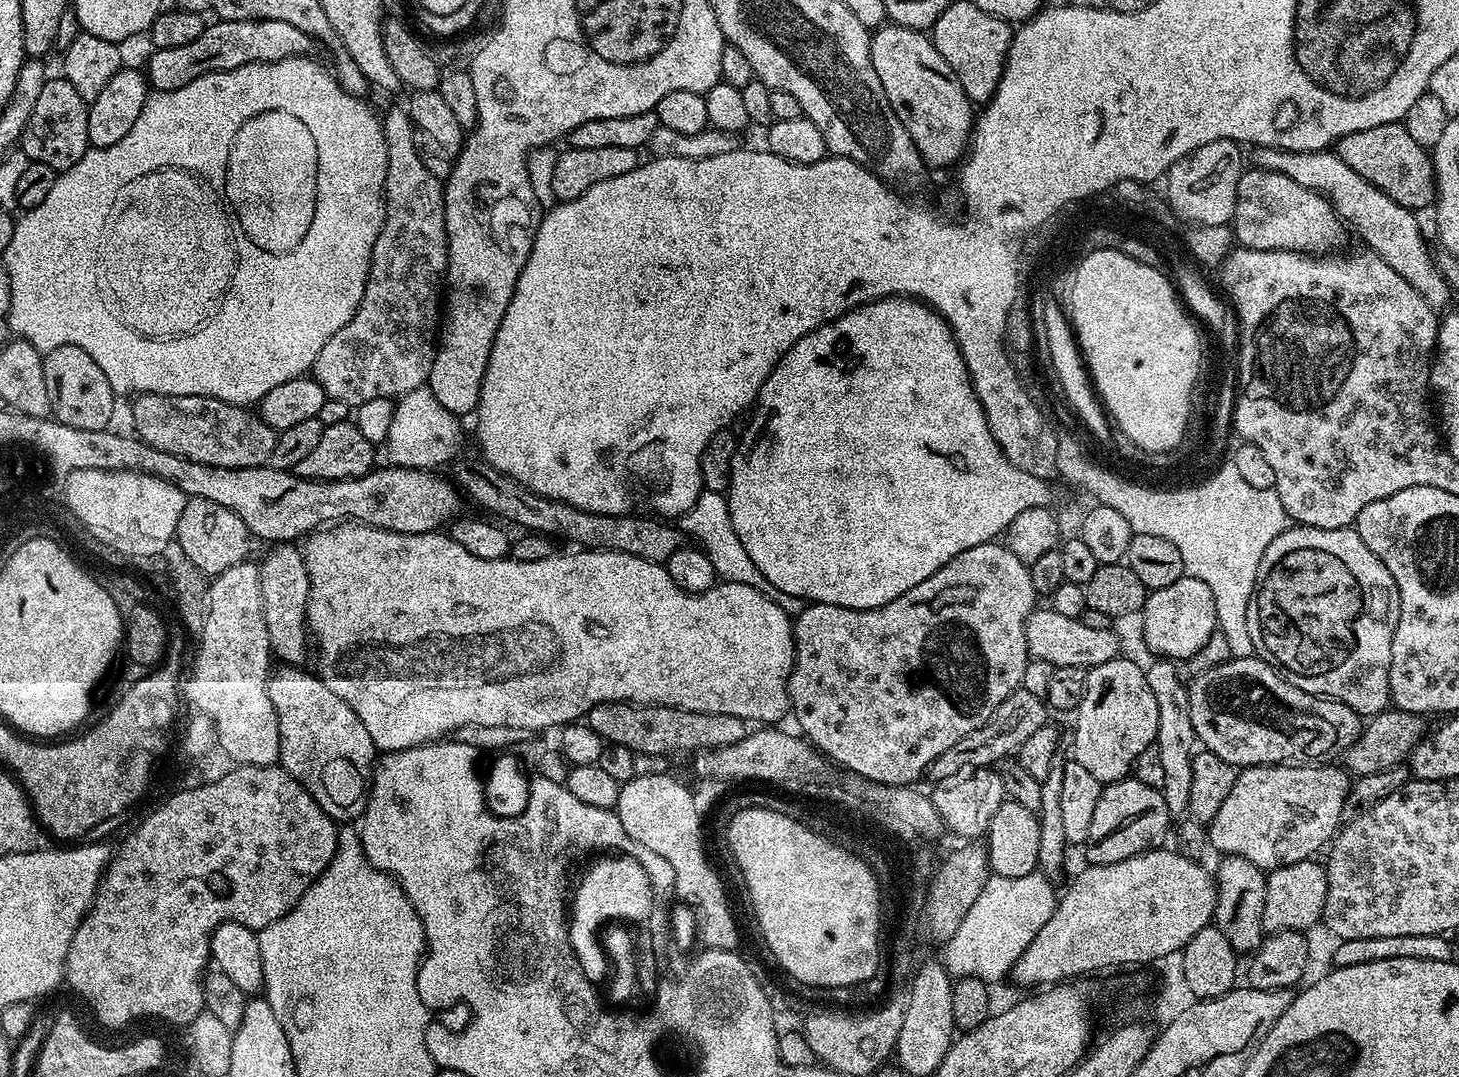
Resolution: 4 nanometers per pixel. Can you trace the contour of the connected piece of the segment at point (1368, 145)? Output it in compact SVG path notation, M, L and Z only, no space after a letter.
M1402 122L1386 123L1346 135L1336 141L1334 151L1355 173L1382 189L1403 208L1421 210L1435 201L1436 173L1431 155L1414 141Z

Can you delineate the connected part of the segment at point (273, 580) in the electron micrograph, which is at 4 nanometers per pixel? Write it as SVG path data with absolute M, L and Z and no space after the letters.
M280 542L277 543L273 548L275 548L274 551L272 551L264 560L263 562L260 562L259 569L260 569L260 589L262 590L262 598L263 598L263 617L266 618L266 630L267 634L270 637L270 649L273 652L273 657L280 661L281 663L284 663L285 665L295 665L300 666L304 664L304 660L307 658L309 659L310 656L310 650L308 652L307 646L309 648L310 646L310 634L307 630L307 606L308 606L308 600L309 600L309 572L306 570L305 566L305 560L304 555L301 552L301 549L290 542Z

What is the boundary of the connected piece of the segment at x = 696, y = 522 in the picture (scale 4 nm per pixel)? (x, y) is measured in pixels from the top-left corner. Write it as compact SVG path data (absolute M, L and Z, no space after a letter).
M703 489L698 498L698 502L688 512L679 519L679 527L685 535L692 535L701 543L710 562L713 563L716 575L725 583L753 586L754 589L766 594L776 604L782 606L785 613L796 617L806 607L803 597L786 594L785 591L778 590L773 583L767 582L758 566L750 559L750 554L743 549L742 542L738 539L738 534L734 531L733 523L730 522L729 504L727 495L716 491Z

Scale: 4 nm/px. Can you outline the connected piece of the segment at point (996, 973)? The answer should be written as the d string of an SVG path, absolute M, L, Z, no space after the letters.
M1037 870L1026 874L1022 878L1006 878L992 874L978 894L974 904L966 913L961 926L955 931L954 936L943 945L944 956L942 963L948 970L948 975L953 978L973 976L985 982L1000 980L1007 977L1012 968L1018 962L1022 950L1034 942L1034 934L1050 922L1050 914L1054 914L1058 903L1058 892L1052 889L1048 882L1049 877L1043 871Z

